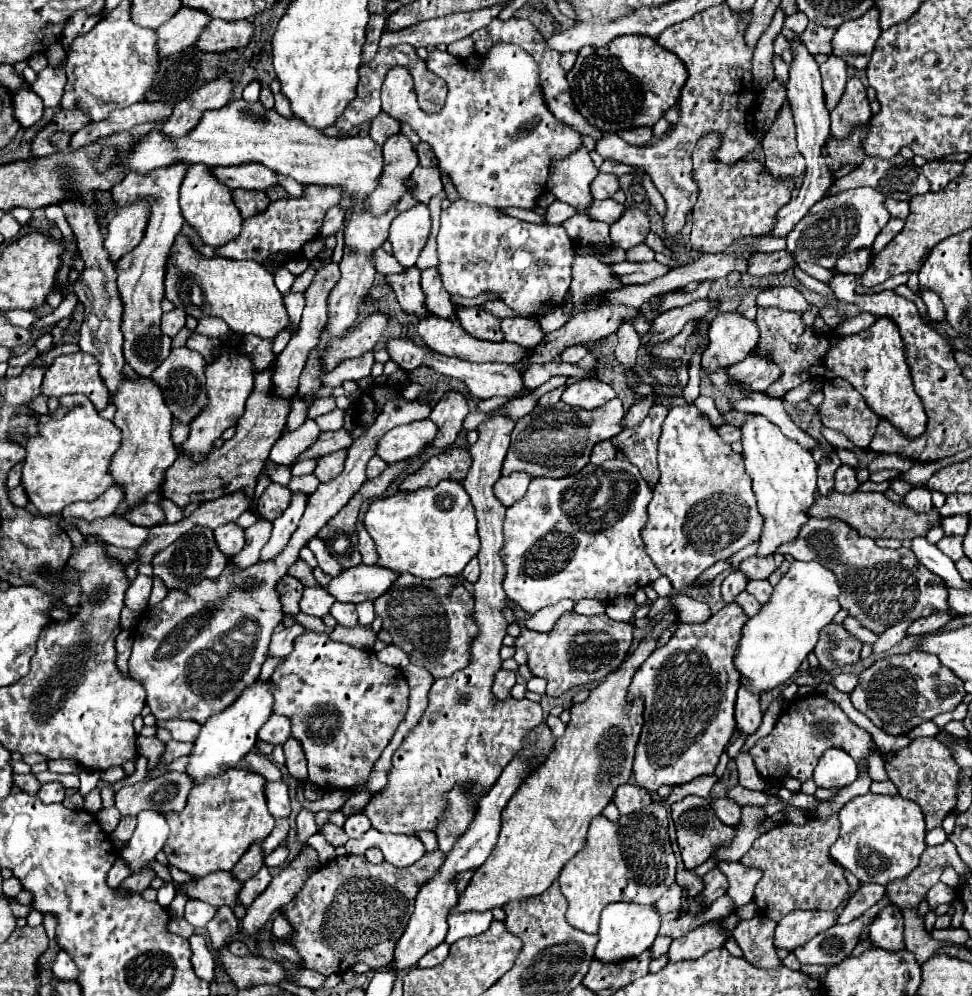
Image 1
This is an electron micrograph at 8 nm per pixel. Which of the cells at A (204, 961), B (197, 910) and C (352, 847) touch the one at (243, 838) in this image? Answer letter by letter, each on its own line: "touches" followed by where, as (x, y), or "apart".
A: apart
B: apart
C: apart

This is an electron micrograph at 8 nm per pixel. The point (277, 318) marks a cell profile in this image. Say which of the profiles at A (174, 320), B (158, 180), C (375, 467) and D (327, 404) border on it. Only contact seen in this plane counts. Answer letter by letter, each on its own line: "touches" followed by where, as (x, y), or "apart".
A: touches (182, 309)
B: touches (165, 264)
C: apart
D: apart

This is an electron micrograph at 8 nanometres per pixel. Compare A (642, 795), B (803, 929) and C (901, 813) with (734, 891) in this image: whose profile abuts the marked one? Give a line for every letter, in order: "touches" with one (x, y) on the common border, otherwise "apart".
A: apart
B: touches (805, 909)
C: touches (834, 843)

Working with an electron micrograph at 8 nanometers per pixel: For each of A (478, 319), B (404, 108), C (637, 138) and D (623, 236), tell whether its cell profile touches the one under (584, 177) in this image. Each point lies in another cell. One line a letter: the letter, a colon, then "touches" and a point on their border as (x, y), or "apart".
A: apart
B: touches (555, 158)
C: apart
D: apart

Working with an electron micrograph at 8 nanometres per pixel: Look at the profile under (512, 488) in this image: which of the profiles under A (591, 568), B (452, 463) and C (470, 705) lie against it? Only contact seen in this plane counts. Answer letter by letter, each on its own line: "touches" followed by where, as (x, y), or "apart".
A: touches (523, 495)
B: apart
C: touches (495, 495)

